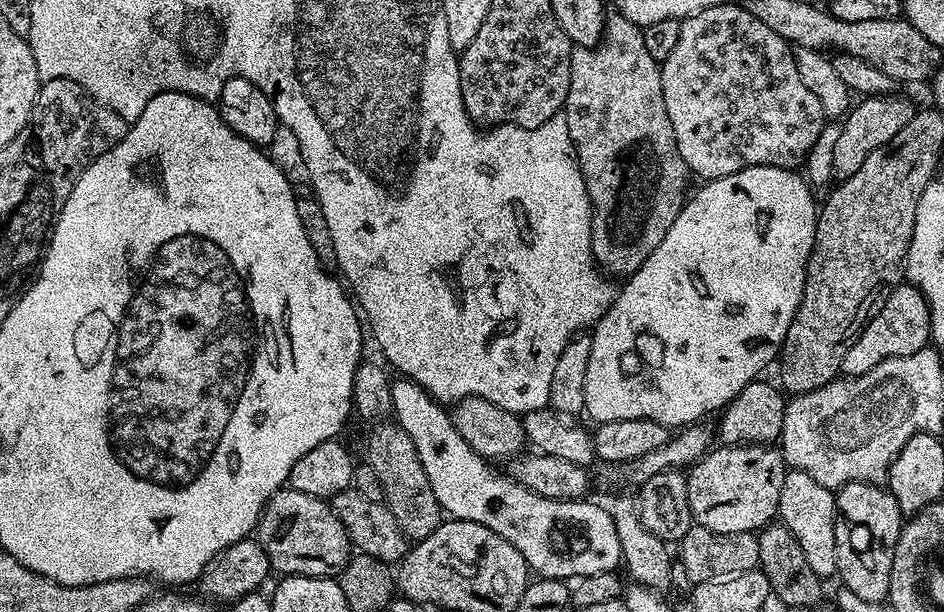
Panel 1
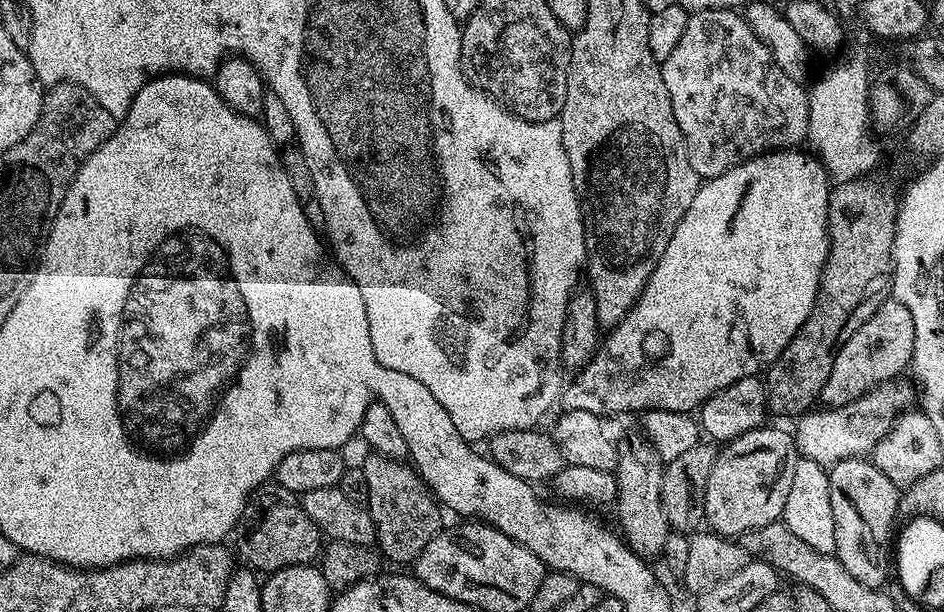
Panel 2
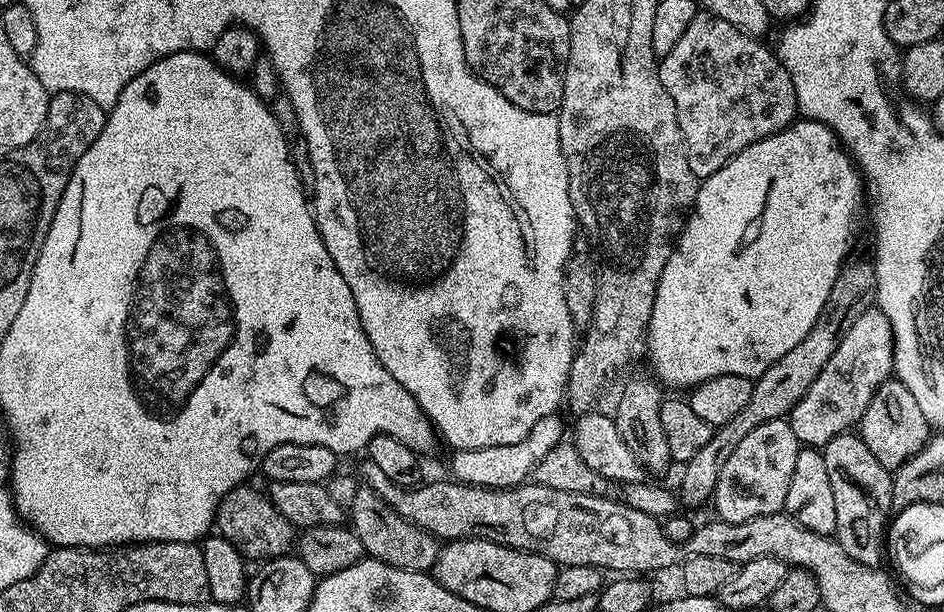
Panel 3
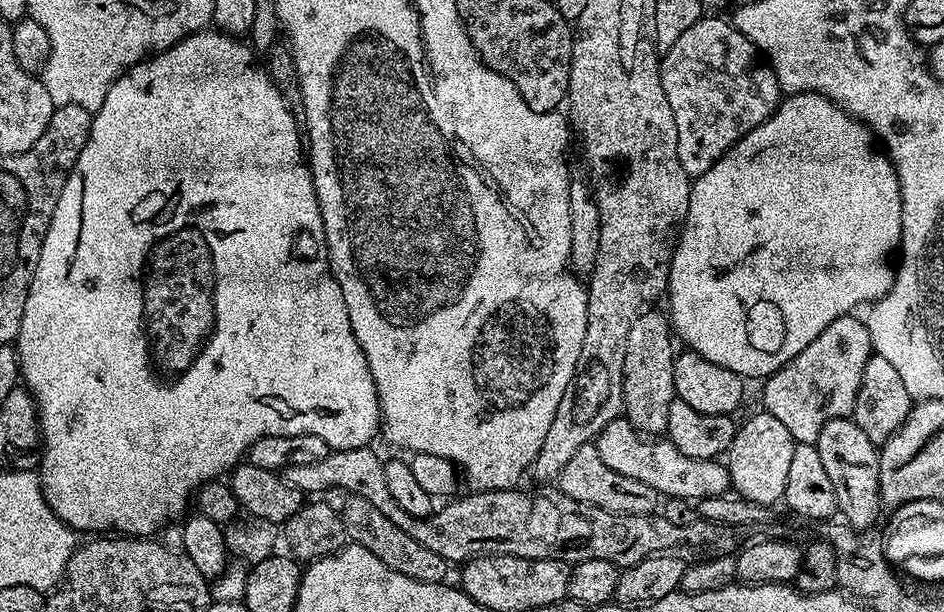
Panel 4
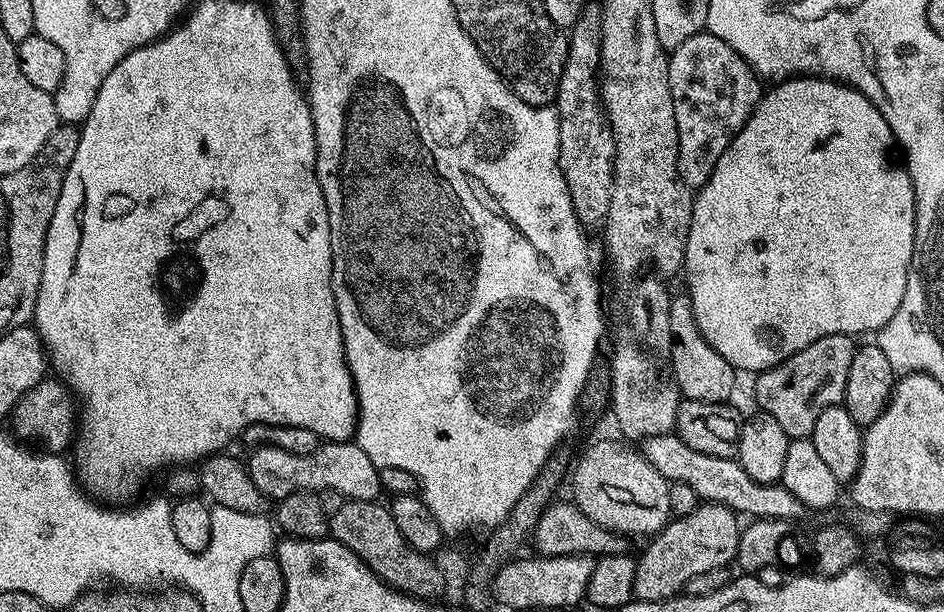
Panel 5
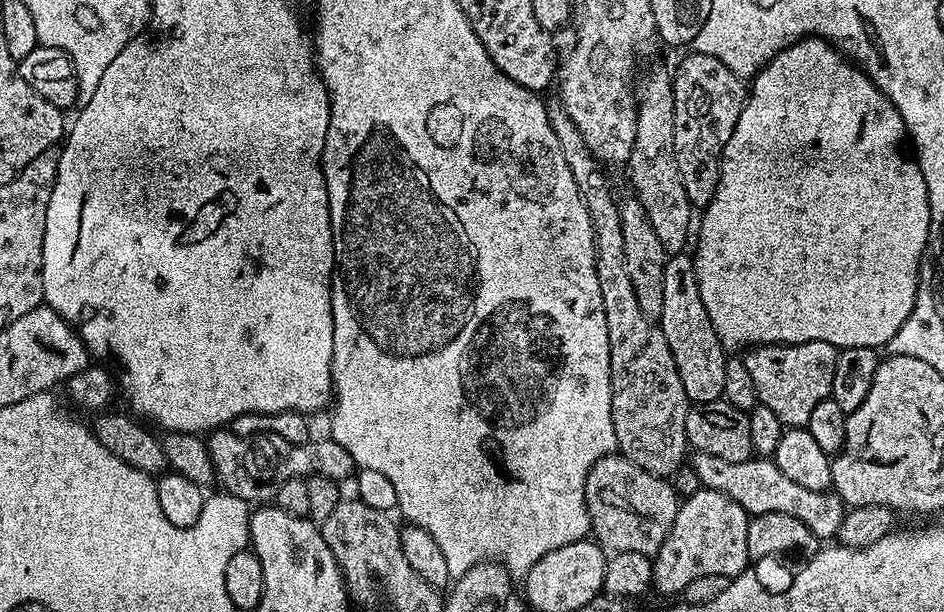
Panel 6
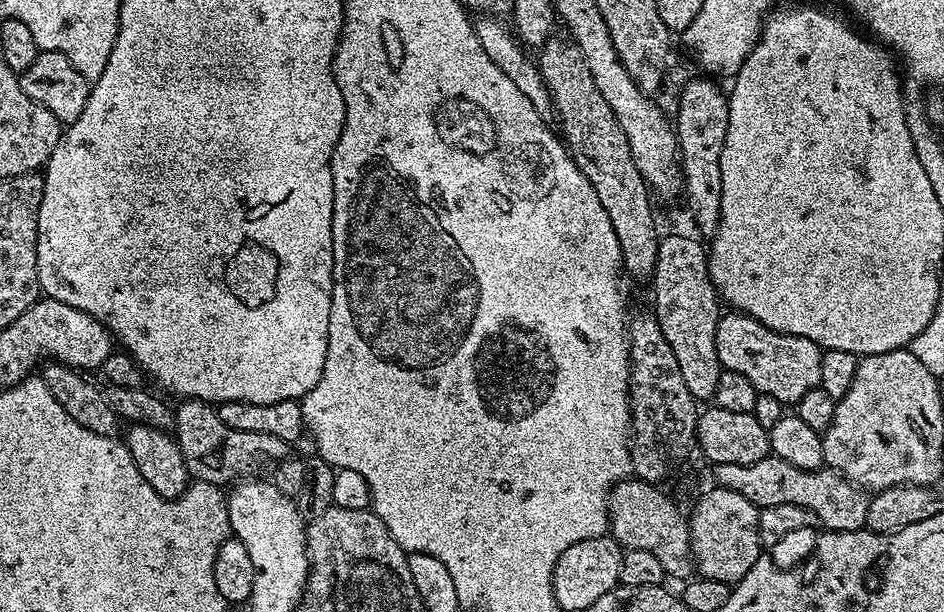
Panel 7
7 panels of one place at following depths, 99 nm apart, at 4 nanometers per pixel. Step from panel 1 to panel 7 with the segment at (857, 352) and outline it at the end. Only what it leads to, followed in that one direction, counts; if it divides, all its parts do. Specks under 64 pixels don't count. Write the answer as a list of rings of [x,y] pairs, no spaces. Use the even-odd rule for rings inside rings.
[[[745,312],[723,313],[716,331],[716,349],[721,369],[748,378],[761,396],[778,398],[786,406],[794,406],[810,390],[820,387],[824,352],[810,338],[782,334],[762,326],[762,322]]]

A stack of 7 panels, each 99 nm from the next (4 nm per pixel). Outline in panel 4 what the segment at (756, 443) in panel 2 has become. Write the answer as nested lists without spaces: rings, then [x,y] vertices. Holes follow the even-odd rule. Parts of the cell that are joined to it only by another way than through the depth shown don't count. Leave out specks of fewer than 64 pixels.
[[[760,410],[757,416],[741,423],[736,430],[736,437],[726,453],[728,476],[735,495],[743,500],[769,506],[779,505],[784,499],[786,478],[790,474],[790,461],[794,458],[797,442],[774,418],[774,414]]]

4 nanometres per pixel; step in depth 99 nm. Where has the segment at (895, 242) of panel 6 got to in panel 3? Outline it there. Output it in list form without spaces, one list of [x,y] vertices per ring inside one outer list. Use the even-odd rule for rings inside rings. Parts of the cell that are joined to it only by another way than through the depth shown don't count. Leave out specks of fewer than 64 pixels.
[[[807,118],[797,119],[778,134],[746,146],[746,150],[730,158],[730,162],[726,162],[722,170],[701,180],[692,210],[685,219],[684,229],[680,231],[666,262],[666,270],[662,270],[662,278],[658,282],[654,310],[650,314],[646,333],[648,360],[652,363],[651,375],[661,385],[669,384],[672,388],[691,390],[696,385],[719,376],[758,377],[774,362],[778,362],[782,354],[790,354],[790,350],[794,350],[794,346],[798,346],[798,342],[802,342],[802,338],[810,334],[814,322],[818,322],[818,314],[822,314],[822,306],[826,306],[826,298],[830,298],[830,290],[834,290],[834,282],[849,259],[848,243],[856,236],[856,211],[864,204],[864,192],[866,196],[860,169],[848,149],[836,139],[834,130],[830,130],[822,122]]]

